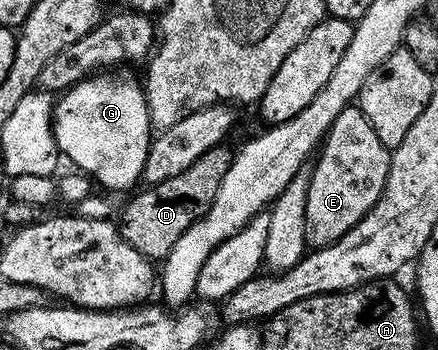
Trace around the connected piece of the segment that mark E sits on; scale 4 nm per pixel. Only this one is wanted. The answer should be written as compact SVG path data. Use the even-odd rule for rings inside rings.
M347 106L335 117L320 144L317 163L312 164L313 176L307 191L305 238L314 248L326 247L343 237L379 201L387 181L390 154L390 148L379 141L360 106Z

